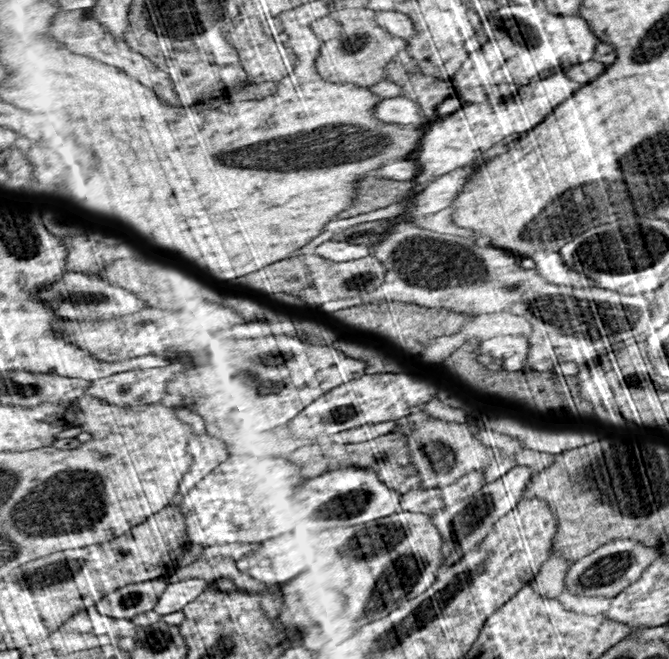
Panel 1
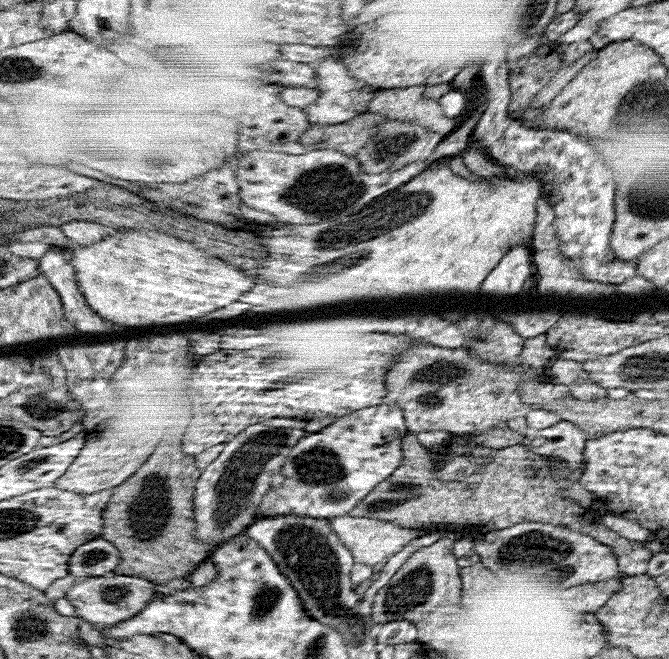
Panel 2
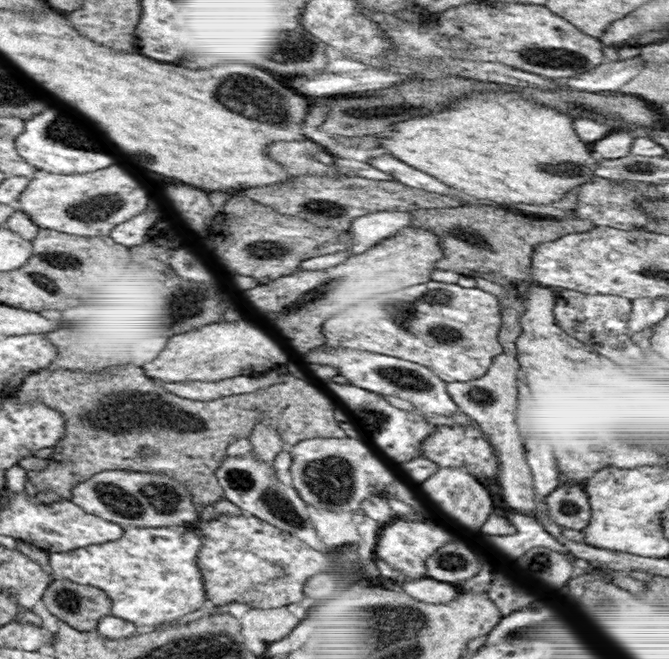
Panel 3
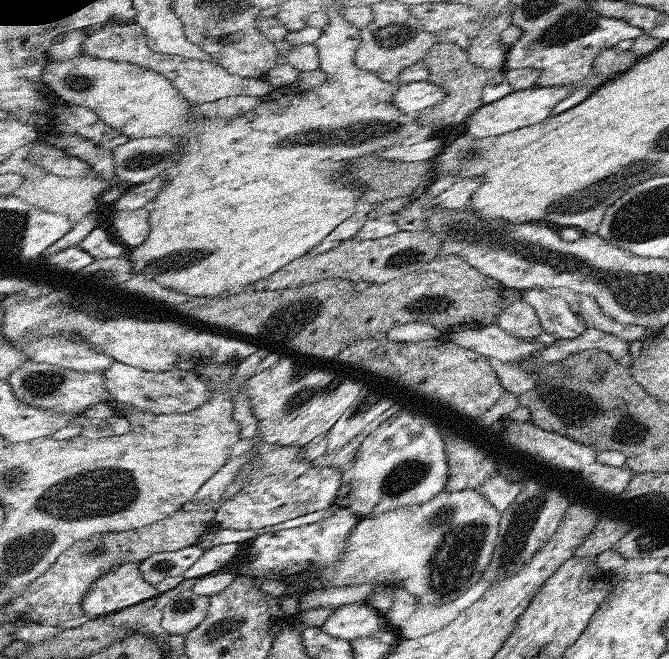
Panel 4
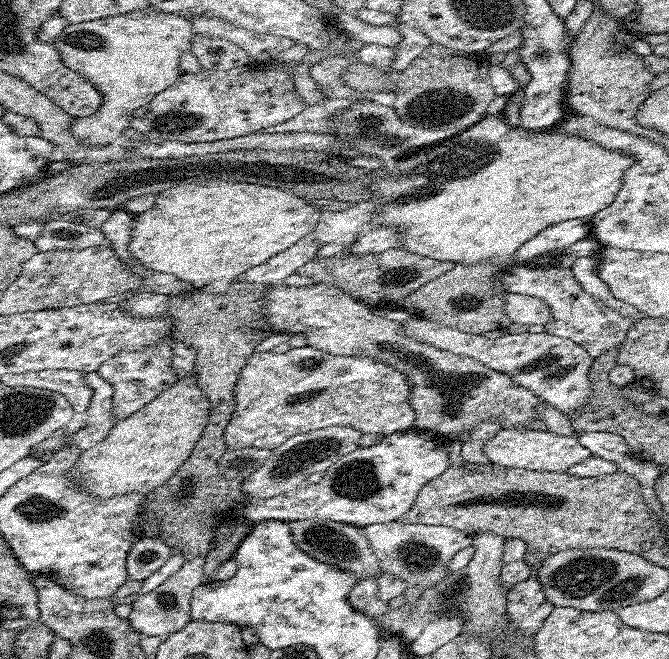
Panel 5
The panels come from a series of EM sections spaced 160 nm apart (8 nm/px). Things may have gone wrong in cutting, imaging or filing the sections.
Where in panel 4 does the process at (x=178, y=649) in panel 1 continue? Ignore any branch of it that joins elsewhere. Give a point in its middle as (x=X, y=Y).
(x=182, y=614)

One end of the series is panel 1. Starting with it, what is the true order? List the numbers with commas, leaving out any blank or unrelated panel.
1, 4, 3, 5, 2

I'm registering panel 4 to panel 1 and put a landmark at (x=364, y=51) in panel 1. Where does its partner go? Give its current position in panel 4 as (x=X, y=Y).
(x=404, y=41)

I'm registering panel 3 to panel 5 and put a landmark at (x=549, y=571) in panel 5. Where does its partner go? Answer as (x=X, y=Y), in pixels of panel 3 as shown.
(x=202, y=484)

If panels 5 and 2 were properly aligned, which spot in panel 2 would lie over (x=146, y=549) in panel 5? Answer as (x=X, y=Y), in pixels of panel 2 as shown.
(x=99, y=550)

